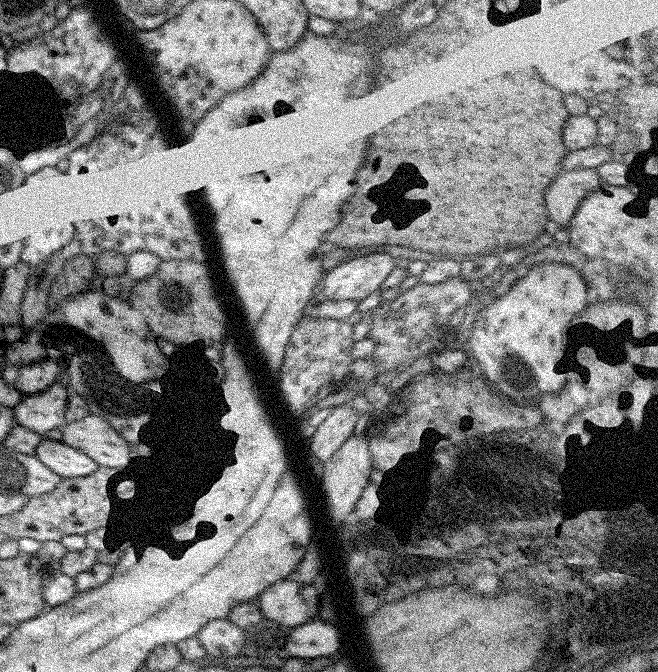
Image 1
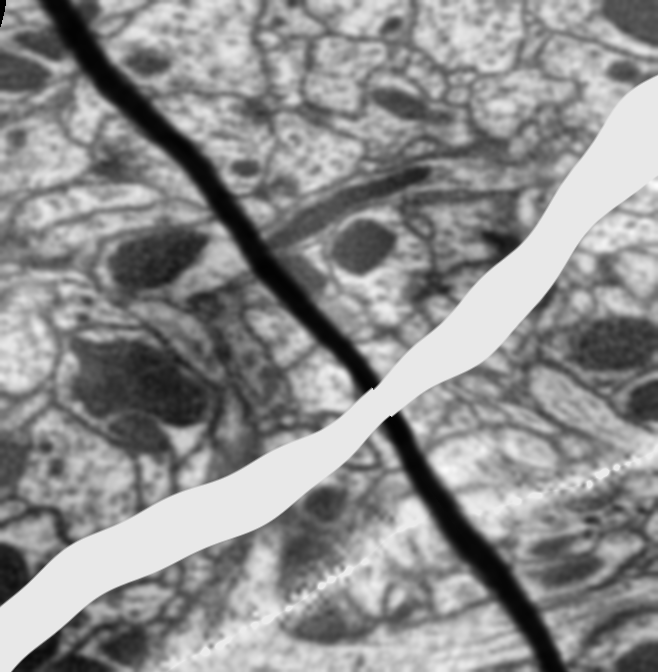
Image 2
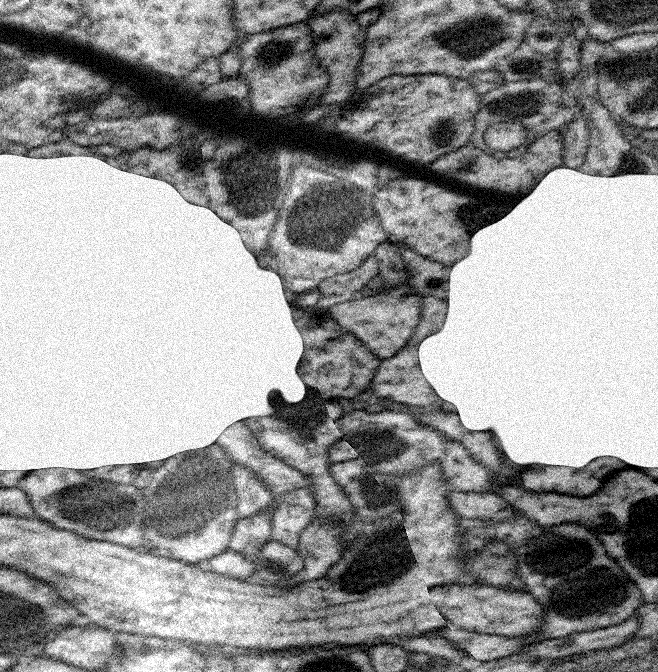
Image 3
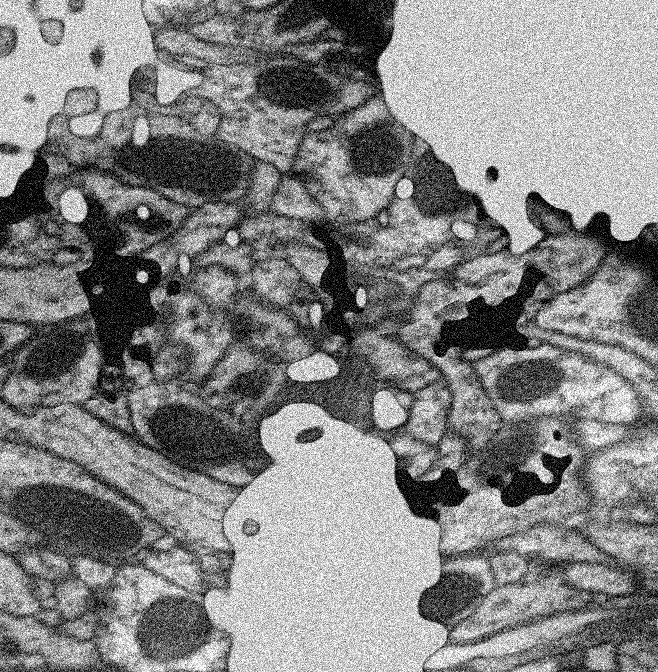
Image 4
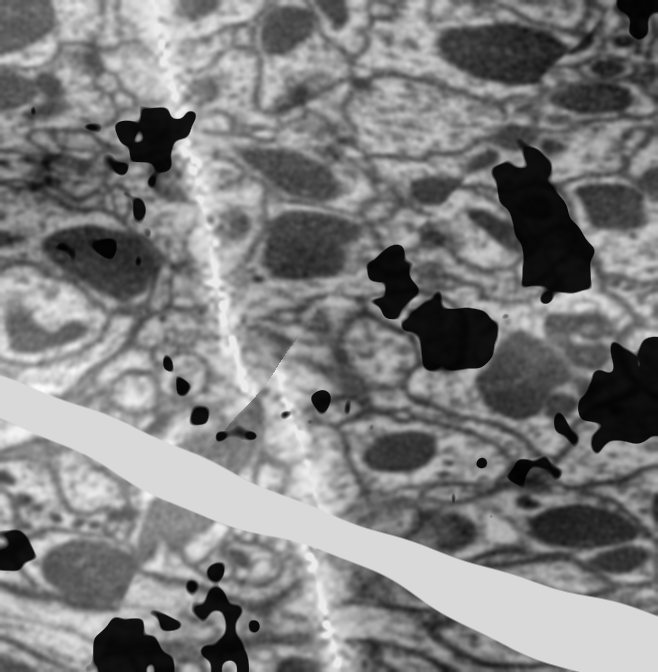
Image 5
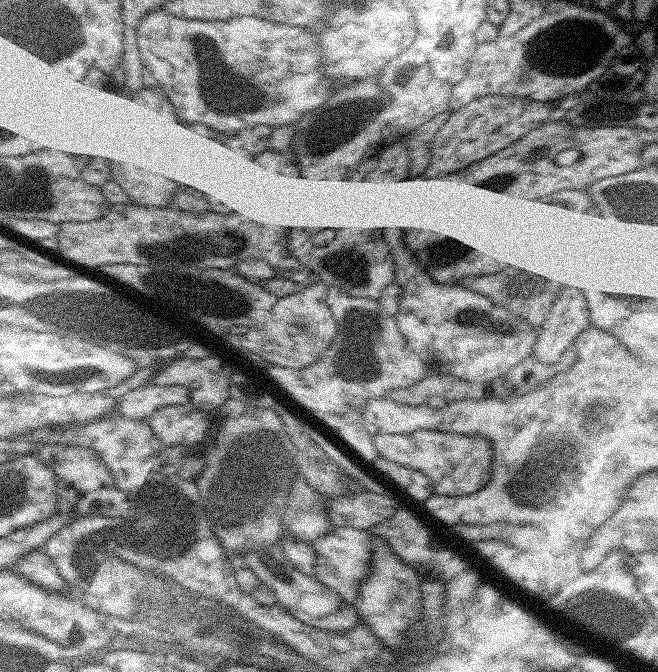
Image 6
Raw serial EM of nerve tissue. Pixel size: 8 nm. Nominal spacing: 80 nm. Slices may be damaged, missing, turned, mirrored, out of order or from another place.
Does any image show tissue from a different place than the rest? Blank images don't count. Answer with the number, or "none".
1

